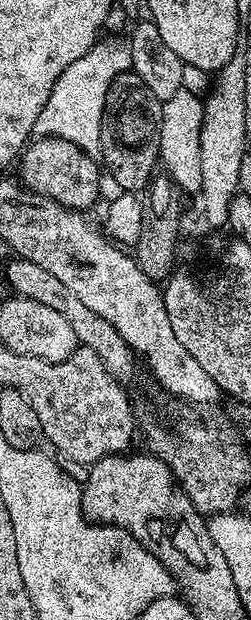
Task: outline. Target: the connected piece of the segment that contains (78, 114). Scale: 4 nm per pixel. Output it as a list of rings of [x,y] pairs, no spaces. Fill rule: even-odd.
[[[120,36],[99,39],[85,56],[79,57],[58,76],[46,104],[35,121],[33,133],[39,137],[69,140],[90,155],[97,155],[101,142],[101,116],[105,108],[106,92],[120,73],[132,67],[131,43]]]

